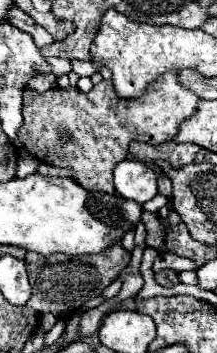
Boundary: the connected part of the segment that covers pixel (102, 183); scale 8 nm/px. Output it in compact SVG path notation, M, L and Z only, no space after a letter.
M177 71L161 75L147 87L143 97L121 99L115 95L113 81L97 83L89 93L81 93L77 87L59 89L53 87L45 93L23 93L23 125L19 139L29 153L47 165L69 167L77 175L77 183L89 191L115 193L113 169L125 159L131 141L165 143L173 139L179 125L197 111L201 99L187 87L181 87Z

